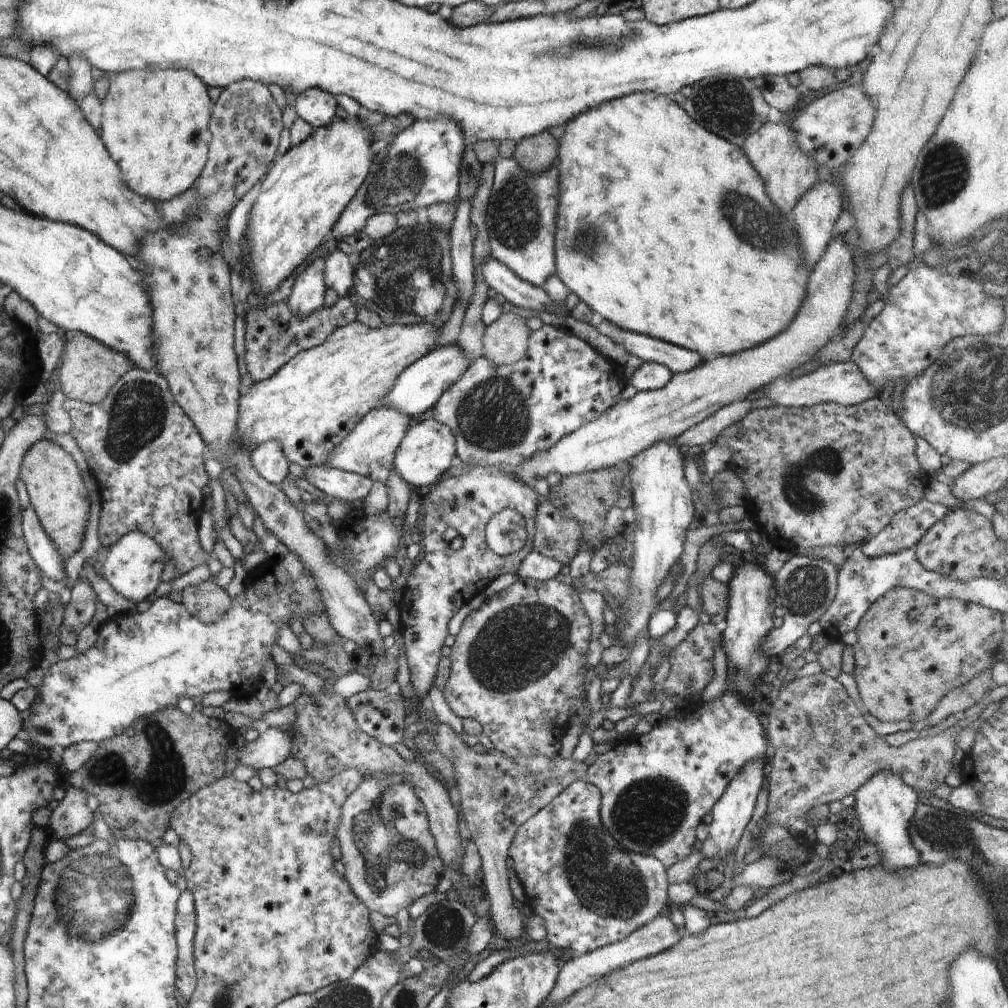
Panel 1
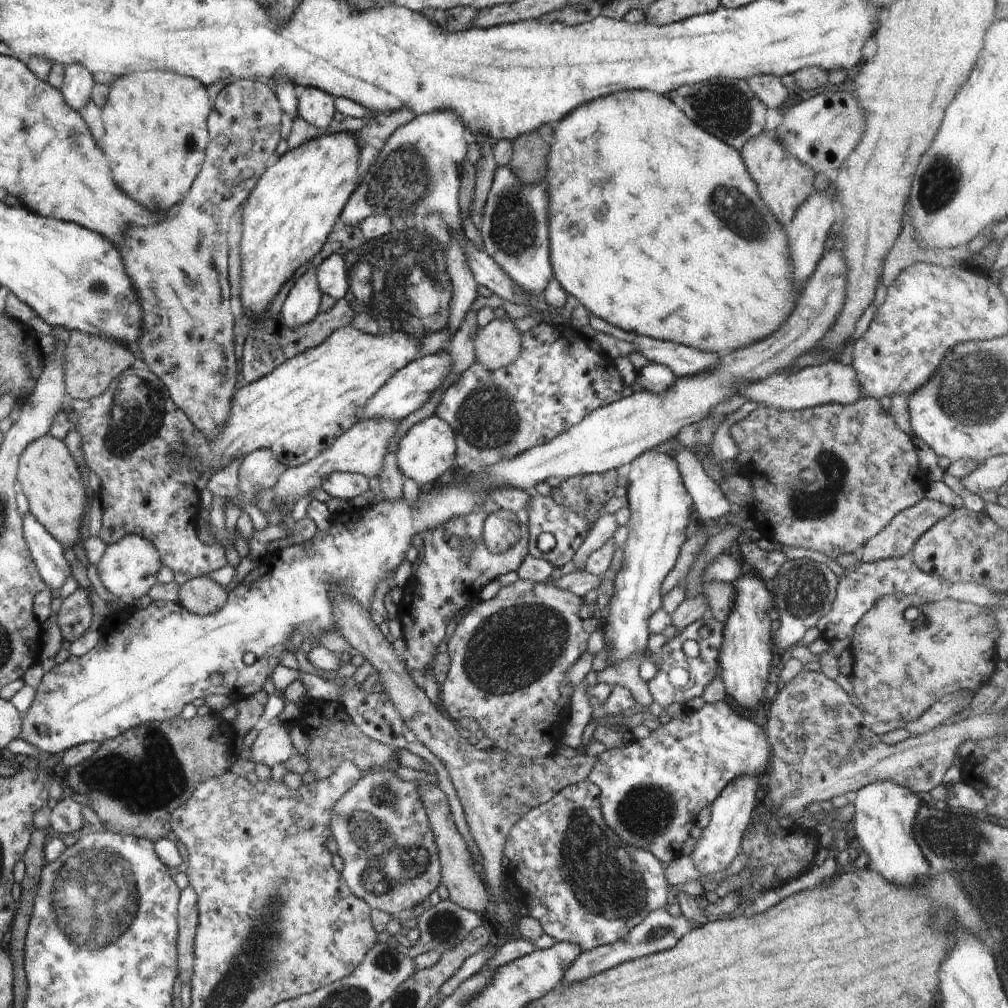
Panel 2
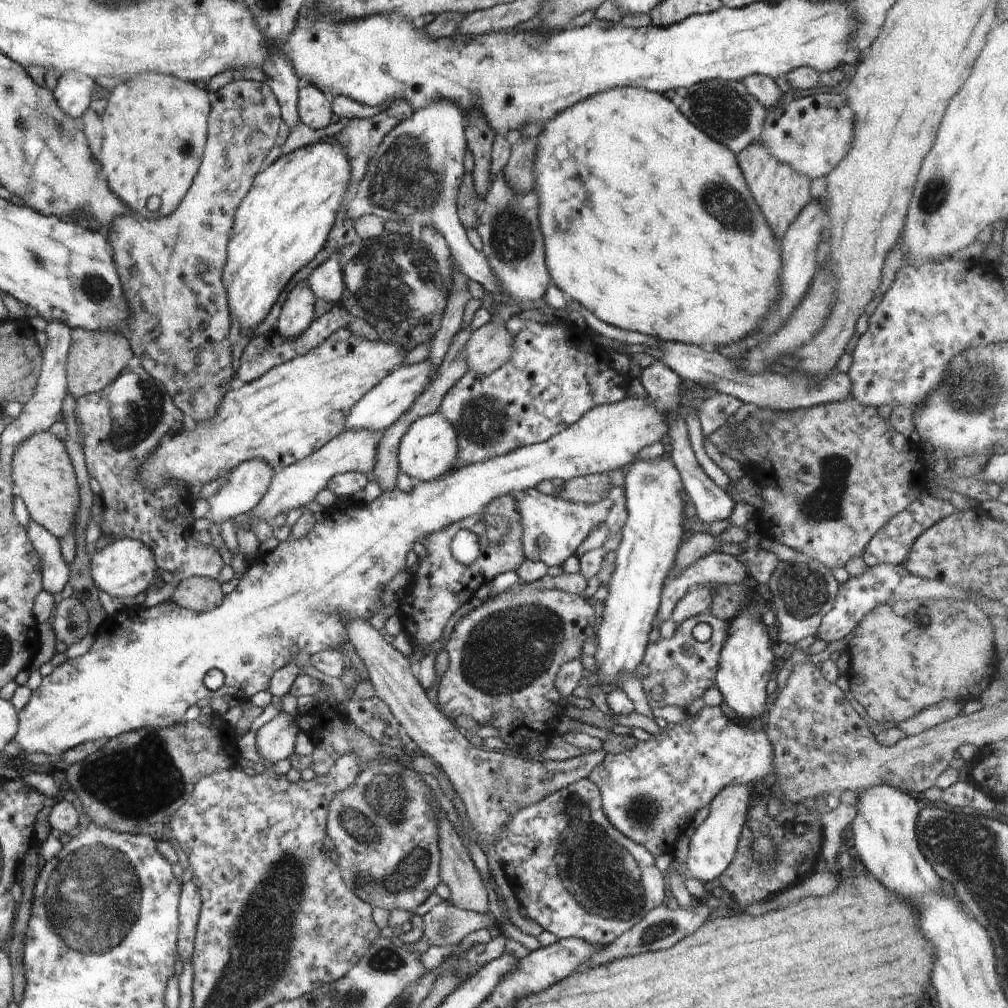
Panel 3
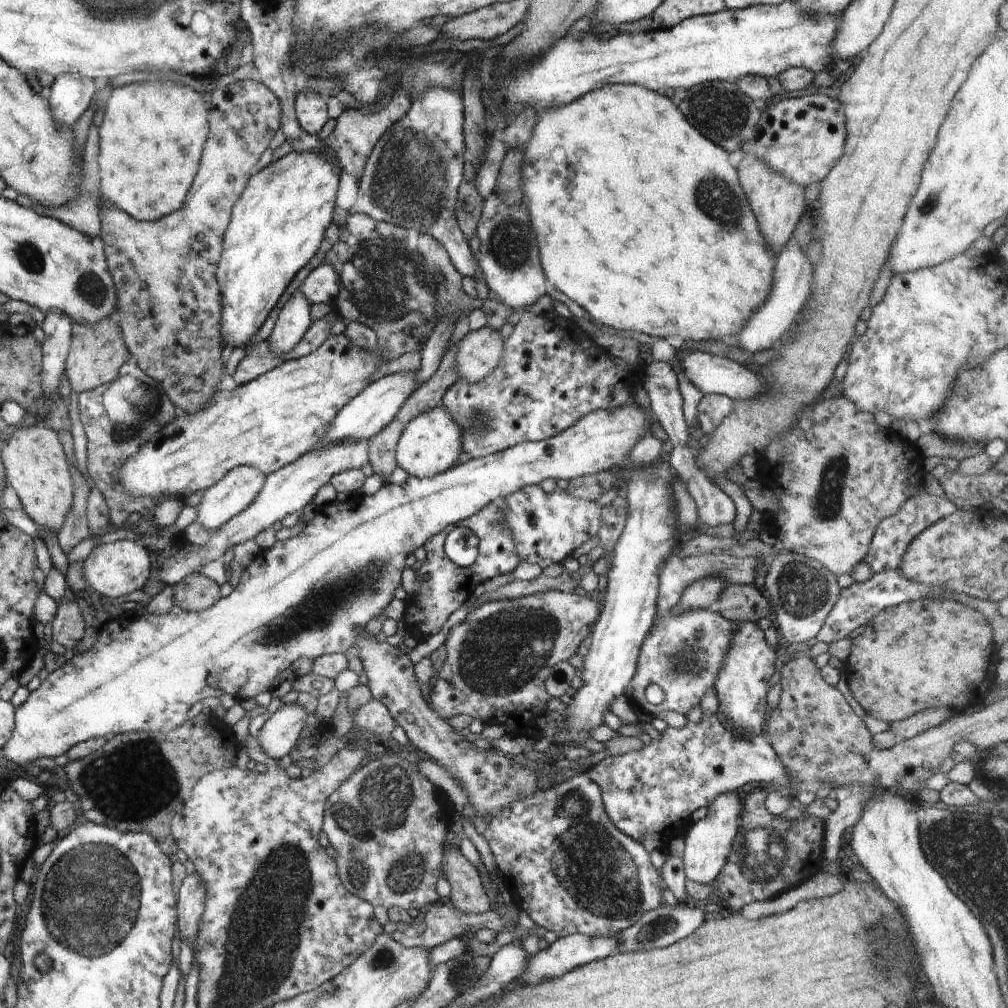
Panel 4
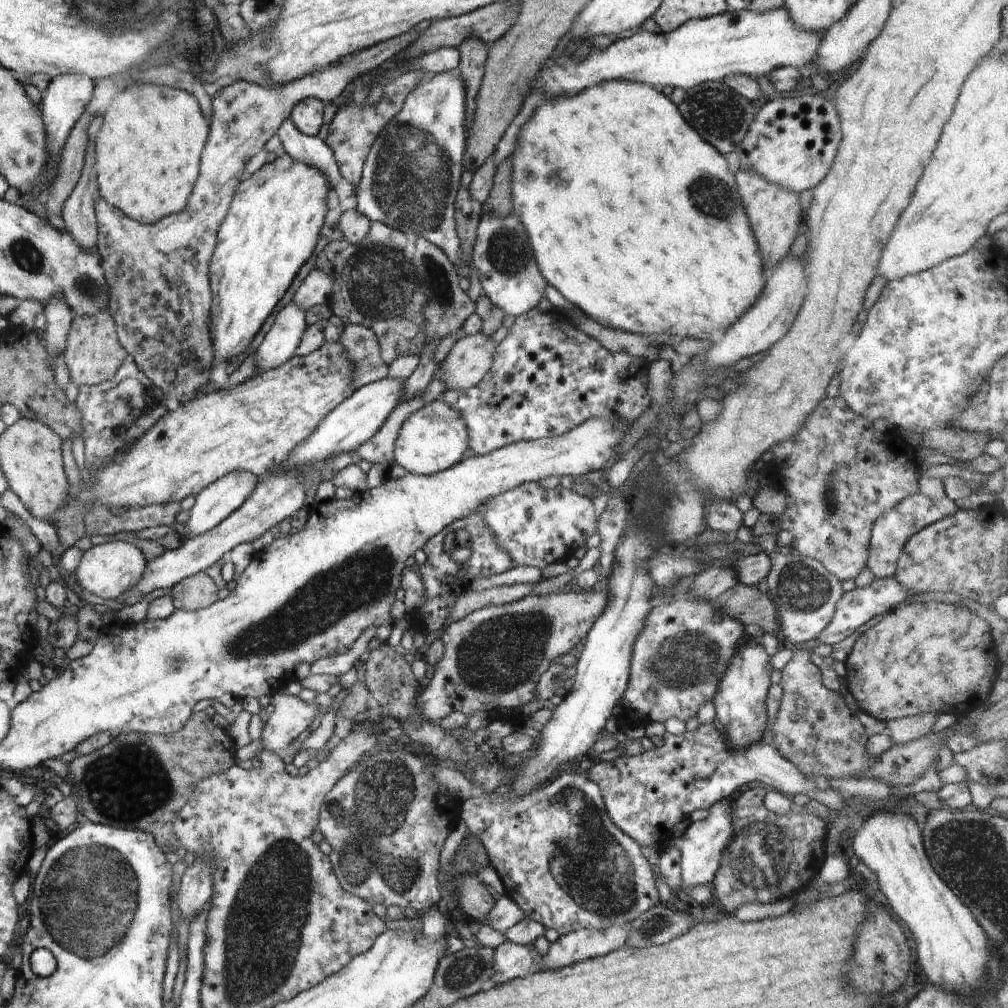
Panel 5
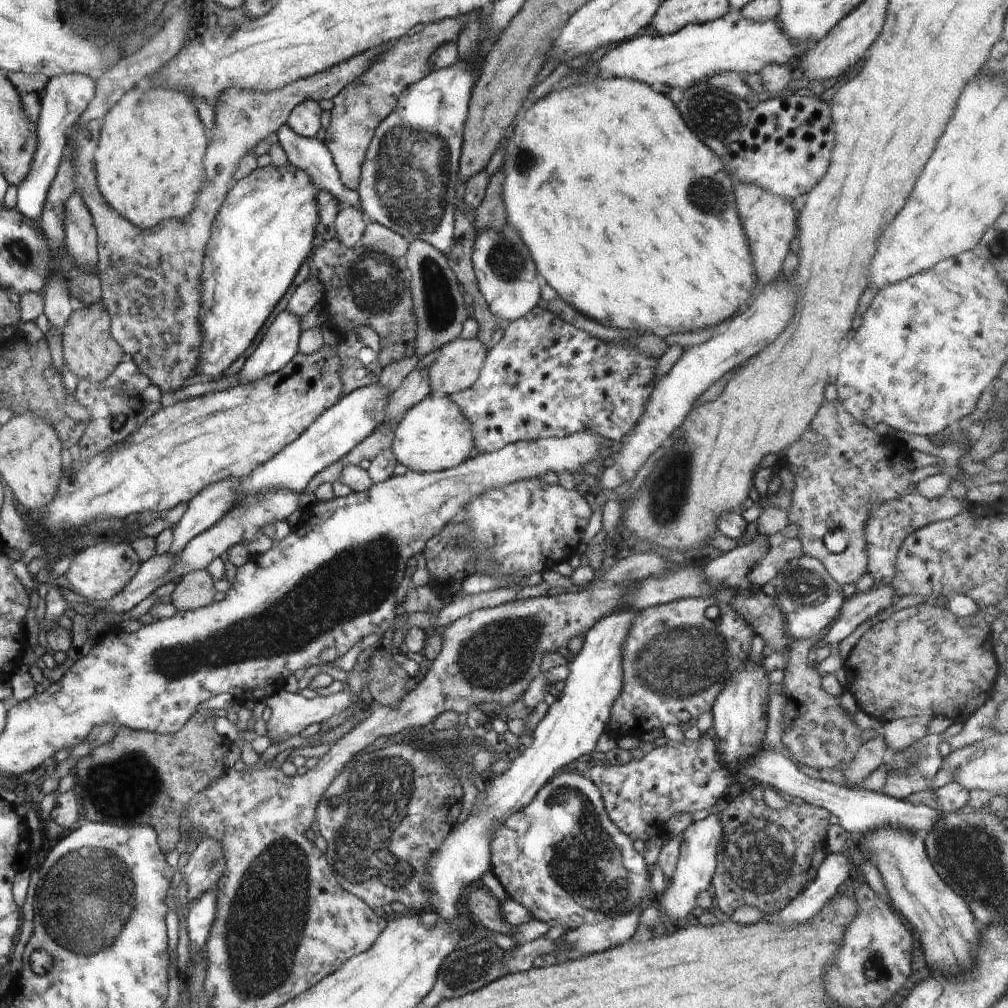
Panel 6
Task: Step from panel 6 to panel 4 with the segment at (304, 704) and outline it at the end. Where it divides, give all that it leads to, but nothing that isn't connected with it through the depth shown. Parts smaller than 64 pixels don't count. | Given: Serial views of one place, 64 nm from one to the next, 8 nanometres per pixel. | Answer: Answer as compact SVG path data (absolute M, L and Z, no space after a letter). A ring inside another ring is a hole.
M282 698L278 699L283 705L264 722L257 740L268 756L280 761L296 748L300 732L305 728L310 714L297 702L287 705Z

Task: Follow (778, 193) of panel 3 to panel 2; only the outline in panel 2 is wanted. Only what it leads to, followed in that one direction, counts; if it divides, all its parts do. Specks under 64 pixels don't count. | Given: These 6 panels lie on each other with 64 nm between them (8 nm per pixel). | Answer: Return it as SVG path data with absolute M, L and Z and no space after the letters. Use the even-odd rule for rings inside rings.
M762 132L760 136L750 138L741 149L740 156L748 174L756 182L756 192L760 194L760 200L768 206L768 212L782 226L786 226L794 218L796 210L804 204L804 200L808 200L815 190L812 168L794 160L794 156L790 156L786 148L782 148L774 132Z

